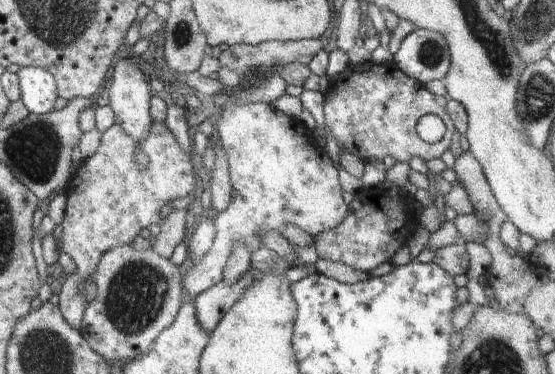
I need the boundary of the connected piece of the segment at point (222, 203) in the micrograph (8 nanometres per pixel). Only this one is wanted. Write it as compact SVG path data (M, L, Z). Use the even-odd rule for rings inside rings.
M217 136L213 141L213 148L215 148L215 170L211 176L211 206L215 214L219 214L226 210L231 203L232 197L230 196L232 187L229 175L229 162L225 155L225 150L221 146Z

